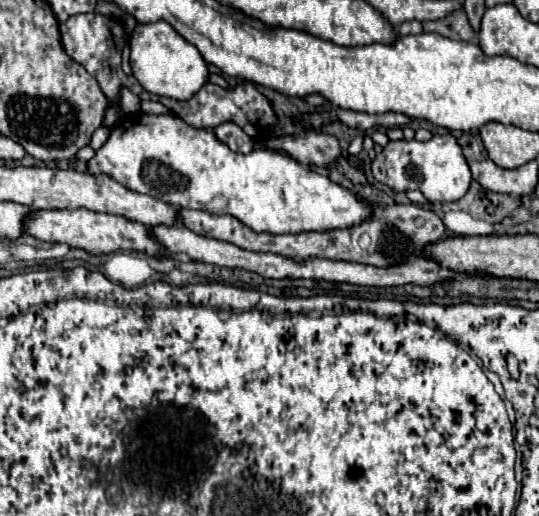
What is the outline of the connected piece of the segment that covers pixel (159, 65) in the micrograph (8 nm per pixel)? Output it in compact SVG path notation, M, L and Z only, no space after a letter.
M164 20L138 24L132 32L130 48L130 64L134 78L150 94L188 100L190 96L194 96L194 92L198 92L198 88L202 88L202 84L208 82L208 66L200 56L198 48L182 40L182 36L178 36L178 32L174 32L174 28Z

